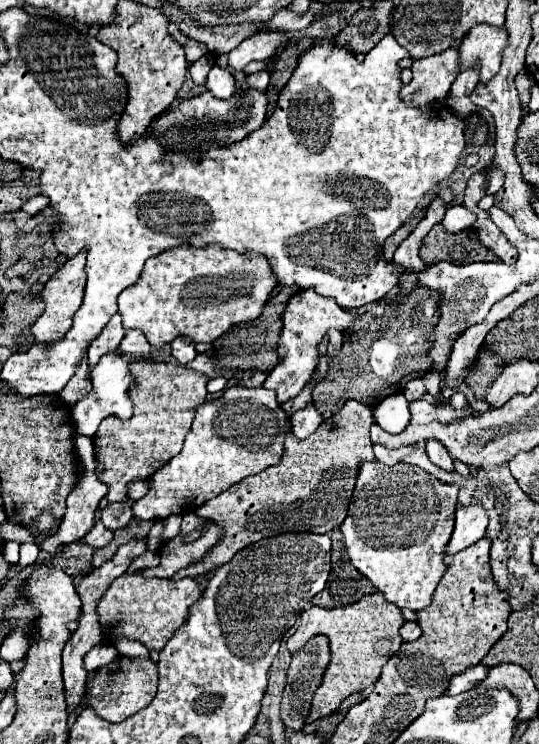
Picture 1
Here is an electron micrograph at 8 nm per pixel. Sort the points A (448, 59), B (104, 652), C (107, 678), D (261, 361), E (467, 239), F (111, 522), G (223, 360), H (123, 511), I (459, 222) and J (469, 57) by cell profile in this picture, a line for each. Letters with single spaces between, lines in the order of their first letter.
A
B
C
D G
E
F H
I
J

